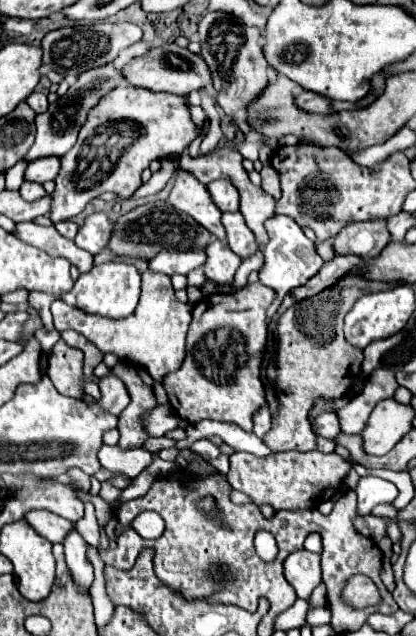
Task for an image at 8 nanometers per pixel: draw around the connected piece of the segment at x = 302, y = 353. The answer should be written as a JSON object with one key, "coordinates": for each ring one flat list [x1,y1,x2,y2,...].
{"coordinates":[[359,274,345,276,335,288,327,288,313,298,287,308,277,320,277,378,273,382,275,396,279,402,279,412,271,420,271,430,265,434,263,442,275,452,297,450,309,452,317,448,317,438,309,426,309,412,317,400,337,400,341,398,355,376,361,372,363,350,353,348,343,336,343,318,353,308,353,304,365,296,379,290,395,288,393,284,369,282]]}

